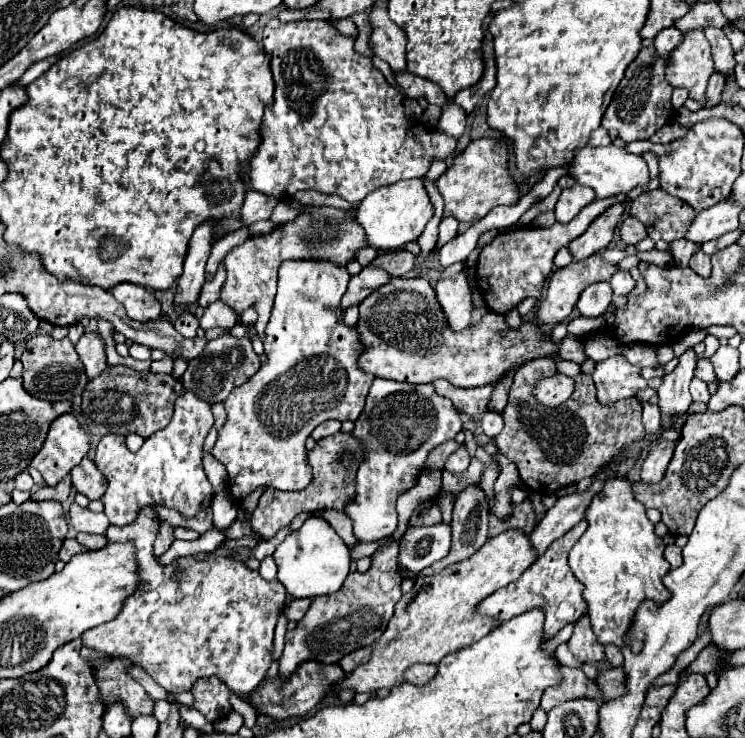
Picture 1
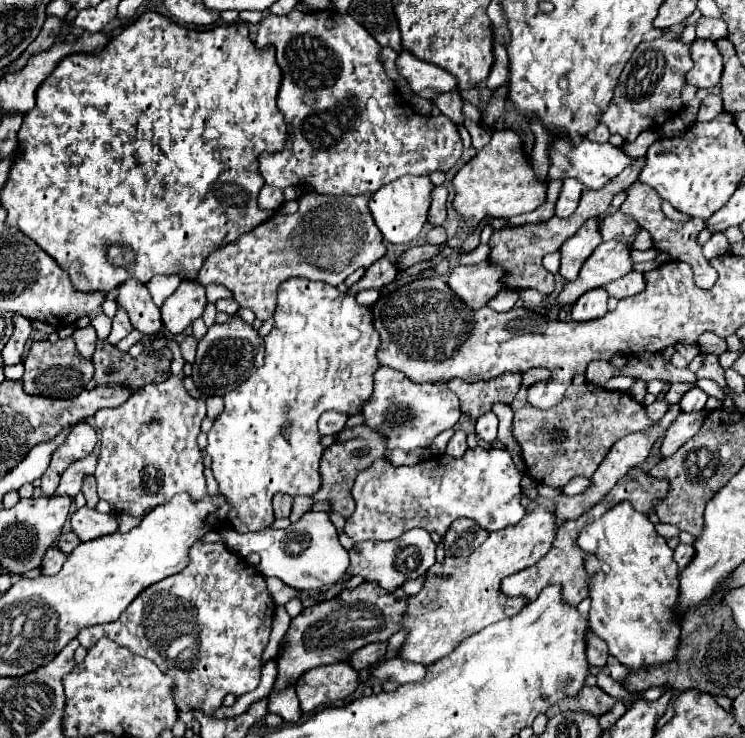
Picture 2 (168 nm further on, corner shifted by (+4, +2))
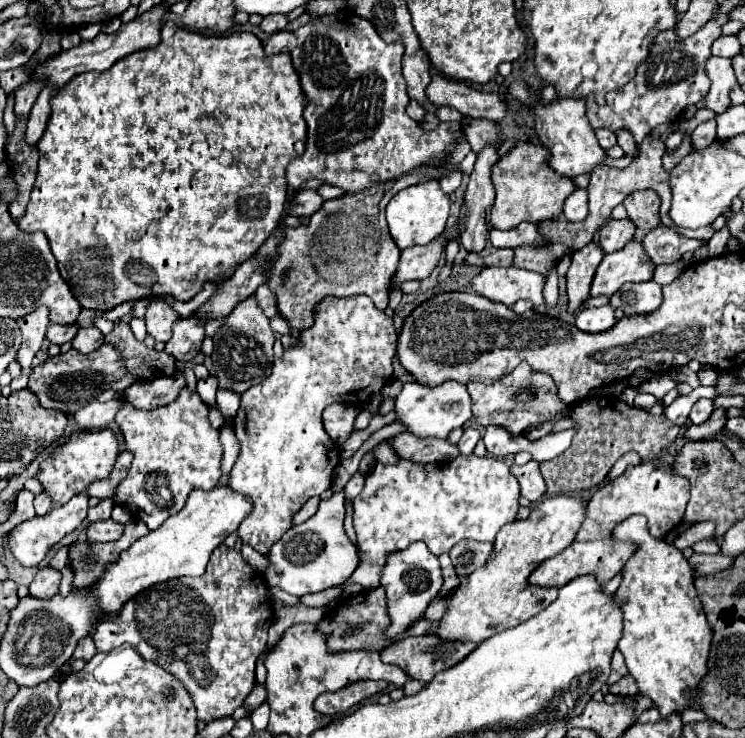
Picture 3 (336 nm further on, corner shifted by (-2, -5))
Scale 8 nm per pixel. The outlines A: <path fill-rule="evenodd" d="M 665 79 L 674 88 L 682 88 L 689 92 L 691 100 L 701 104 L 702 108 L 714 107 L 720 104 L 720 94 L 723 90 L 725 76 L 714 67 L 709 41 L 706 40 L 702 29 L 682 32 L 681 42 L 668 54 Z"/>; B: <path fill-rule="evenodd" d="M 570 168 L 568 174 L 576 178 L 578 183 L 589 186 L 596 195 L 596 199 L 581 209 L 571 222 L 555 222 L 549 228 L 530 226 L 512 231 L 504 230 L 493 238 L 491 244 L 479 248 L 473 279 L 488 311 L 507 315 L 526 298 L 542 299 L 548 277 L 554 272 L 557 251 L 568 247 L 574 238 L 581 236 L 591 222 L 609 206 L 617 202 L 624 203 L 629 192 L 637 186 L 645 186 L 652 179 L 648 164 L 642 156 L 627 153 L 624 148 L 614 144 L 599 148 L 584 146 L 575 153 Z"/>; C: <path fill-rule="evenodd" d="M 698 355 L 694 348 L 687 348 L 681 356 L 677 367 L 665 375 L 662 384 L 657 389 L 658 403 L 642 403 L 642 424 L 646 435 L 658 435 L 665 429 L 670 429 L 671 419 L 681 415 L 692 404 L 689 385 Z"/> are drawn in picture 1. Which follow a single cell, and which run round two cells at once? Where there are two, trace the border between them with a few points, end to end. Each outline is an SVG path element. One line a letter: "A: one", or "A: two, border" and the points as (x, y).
A: two, border (714, 69), (707, 80), (705, 93), (707, 106)
B: two, border (625, 195), (619, 194), (596, 199)
C: two, border (658, 404), (661, 414), (661, 426), (659, 428), (661, 431)

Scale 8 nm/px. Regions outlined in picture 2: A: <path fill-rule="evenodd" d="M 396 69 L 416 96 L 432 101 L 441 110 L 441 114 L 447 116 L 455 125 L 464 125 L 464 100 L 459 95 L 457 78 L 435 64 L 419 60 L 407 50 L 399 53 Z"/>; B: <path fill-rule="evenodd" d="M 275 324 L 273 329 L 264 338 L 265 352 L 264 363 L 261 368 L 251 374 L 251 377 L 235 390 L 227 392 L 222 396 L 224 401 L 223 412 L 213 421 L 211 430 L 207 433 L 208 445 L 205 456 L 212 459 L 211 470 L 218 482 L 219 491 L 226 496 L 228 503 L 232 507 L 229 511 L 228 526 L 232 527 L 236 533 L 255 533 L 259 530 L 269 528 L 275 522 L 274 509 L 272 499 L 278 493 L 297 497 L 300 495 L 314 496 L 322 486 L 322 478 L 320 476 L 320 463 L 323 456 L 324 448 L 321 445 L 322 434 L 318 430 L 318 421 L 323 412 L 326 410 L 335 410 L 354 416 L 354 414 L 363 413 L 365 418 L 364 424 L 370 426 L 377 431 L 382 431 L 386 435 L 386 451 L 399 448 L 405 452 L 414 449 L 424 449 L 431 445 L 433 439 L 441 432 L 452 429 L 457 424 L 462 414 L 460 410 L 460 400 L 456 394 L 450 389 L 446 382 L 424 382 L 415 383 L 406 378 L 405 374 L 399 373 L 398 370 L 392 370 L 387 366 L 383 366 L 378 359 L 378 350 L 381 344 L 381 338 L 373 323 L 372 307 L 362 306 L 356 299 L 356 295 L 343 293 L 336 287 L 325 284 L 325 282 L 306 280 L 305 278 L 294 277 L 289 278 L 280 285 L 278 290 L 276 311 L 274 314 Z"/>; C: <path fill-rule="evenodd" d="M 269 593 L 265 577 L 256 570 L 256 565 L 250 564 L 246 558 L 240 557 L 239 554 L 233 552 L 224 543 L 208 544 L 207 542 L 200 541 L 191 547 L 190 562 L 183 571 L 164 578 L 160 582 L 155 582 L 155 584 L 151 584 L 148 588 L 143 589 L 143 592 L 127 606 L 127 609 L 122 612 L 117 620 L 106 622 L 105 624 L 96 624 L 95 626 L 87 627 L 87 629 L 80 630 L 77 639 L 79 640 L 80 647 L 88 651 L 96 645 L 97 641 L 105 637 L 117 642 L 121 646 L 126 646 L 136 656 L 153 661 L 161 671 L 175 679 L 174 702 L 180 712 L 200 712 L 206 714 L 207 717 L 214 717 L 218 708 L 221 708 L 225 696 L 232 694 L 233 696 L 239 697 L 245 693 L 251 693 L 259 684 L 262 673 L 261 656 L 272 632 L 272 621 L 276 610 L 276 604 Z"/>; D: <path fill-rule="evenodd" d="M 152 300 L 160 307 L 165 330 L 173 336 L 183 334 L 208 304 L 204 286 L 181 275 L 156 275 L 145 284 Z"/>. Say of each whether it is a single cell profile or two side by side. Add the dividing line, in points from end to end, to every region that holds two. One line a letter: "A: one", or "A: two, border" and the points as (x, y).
A: two, border (458, 91), (444, 92), (431, 100)
B: two, border (381, 364), (373, 375), (372, 393), (362, 404), (360, 412)
C: one
D: two, border (186, 280), (174, 290), (160, 307)

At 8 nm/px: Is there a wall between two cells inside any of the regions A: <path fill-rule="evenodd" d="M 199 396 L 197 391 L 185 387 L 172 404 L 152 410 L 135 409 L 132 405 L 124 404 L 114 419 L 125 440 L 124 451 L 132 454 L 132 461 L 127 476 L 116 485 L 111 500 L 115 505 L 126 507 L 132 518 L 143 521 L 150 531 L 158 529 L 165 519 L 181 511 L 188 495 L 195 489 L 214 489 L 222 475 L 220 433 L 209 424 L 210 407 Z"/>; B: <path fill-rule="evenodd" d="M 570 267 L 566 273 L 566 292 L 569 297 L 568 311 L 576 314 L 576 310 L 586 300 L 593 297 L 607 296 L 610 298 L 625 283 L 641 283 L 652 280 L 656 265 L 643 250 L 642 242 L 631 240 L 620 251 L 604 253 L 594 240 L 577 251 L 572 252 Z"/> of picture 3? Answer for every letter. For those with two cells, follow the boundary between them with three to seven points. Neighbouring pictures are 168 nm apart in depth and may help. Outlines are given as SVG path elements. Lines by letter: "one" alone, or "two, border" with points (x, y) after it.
A: one
B: two, border (606, 254), (601, 259), (592, 276), (589, 287), (590, 297)

